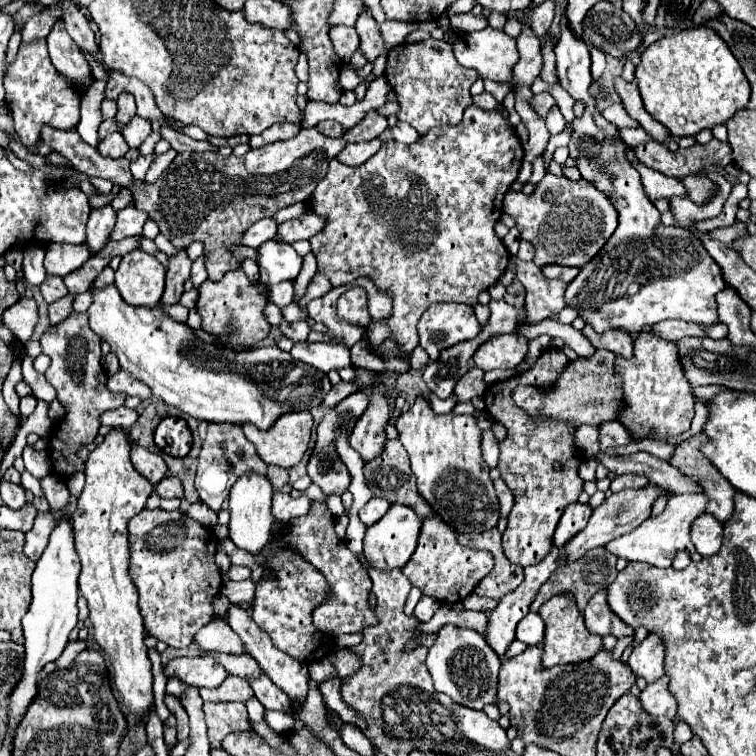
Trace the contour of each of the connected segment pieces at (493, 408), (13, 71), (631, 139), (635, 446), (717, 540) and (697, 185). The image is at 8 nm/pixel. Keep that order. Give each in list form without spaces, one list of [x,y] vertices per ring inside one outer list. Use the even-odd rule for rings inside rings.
[[[549,348],[541,354],[541,358],[535,362],[535,366],[529,372],[513,376],[503,382],[495,382],[483,394],[487,412],[493,416],[495,422],[507,428],[507,436],[499,444],[501,454],[499,454],[497,468],[501,472],[501,478],[513,492],[515,502],[509,512],[507,530],[503,534],[503,550],[505,550],[505,556],[519,566],[537,564],[549,554],[553,544],[553,532],[563,510],[569,504],[577,502],[577,496],[583,490],[583,480],[579,478],[579,472],[577,472],[583,452],[575,446],[573,434],[577,426],[573,422],[559,422],[545,416],[531,418],[525,410],[515,406],[515,402],[511,400],[511,392],[519,384],[543,388],[543,390],[551,388],[559,380],[567,362],[569,360],[561,350]],[[553,462],[561,462],[565,470],[563,472],[555,470]]]
[[[45,38],[19,46],[17,58],[13,64],[9,64],[5,74],[5,102],[13,114],[15,132],[19,134],[21,144],[33,154],[37,154],[43,126],[73,130],[79,124],[81,96],[75,86],[71,86],[61,74],[57,74],[57,70],[49,62]]]
[[[640,126],[619,128],[619,132],[623,138],[623,141],[628,147],[636,146],[639,143],[654,141]]]
[[[645,438],[645,440],[637,440],[637,442],[631,442],[629,446],[621,446],[621,448],[617,448],[617,450],[603,450],[605,454],[609,454],[609,456],[631,456],[633,452],[641,452],[641,450],[645,450],[645,452],[649,452],[649,454],[653,454],[653,456],[661,456],[661,458],[671,458],[673,456],[673,446],[671,444],[665,444],[665,442],[657,442],[657,440],[649,440],[649,438]]]
[[[701,514],[701,518],[697,518],[697,522],[693,522],[691,542],[695,544],[697,552],[703,558],[713,556],[721,548],[721,542],[723,542],[723,526],[711,514]]]
[[[693,174],[693,176],[689,176],[689,178],[683,178],[681,182],[685,184],[685,188],[687,188],[687,192],[689,192],[689,198],[691,198],[693,202],[697,202],[697,204],[705,204],[705,200],[713,196],[713,188],[715,188],[715,186],[713,186],[713,182],[711,182],[707,176],[697,176],[697,174]]]

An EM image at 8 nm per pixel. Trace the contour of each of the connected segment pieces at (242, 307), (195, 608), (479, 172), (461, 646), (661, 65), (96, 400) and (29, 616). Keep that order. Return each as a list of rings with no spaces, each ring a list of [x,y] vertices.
[[[239,268],[235,272],[225,274],[221,280],[205,280],[199,286],[197,312],[203,318],[203,330],[217,336],[221,346],[255,346],[263,338],[267,338],[269,324],[263,316],[263,308],[267,304],[267,288],[261,282],[249,282],[245,272]]]
[[[141,510],[129,520],[129,574],[139,590],[147,634],[173,648],[189,646],[201,626],[215,616],[211,600],[221,594],[223,578],[215,564],[219,540],[181,510]]]
[[[475,104],[467,106],[467,110],[463,114],[463,120],[459,124],[433,128],[433,130],[427,132],[427,136],[421,138],[421,142],[417,142],[413,146],[405,146],[405,144],[399,144],[395,140],[383,142],[381,150],[375,156],[371,156],[365,164],[355,166],[355,168],[345,166],[339,160],[329,162],[327,176],[317,184],[317,188],[315,188],[313,196],[311,196],[311,210],[315,214],[323,216],[327,220],[327,226],[325,226],[325,230],[321,234],[315,234],[309,242],[311,242],[313,254],[317,256],[317,272],[325,274],[331,280],[331,284],[351,284],[359,276],[365,276],[365,278],[369,278],[377,286],[379,292],[387,292],[393,298],[393,312],[391,312],[391,316],[385,318],[385,320],[371,320],[369,322],[369,328],[367,328],[369,334],[367,334],[367,338],[369,338],[369,344],[373,346],[375,352],[381,350],[381,346],[383,346],[385,340],[395,340],[395,344],[397,344],[395,358],[409,358],[411,352],[415,350],[415,346],[419,344],[417,322],[419,322],[421,314],[431,304],[435,304],[435,302],[463,302],[463,304],[475,306],[479,292],[487,290],[489,286],[493,286],[499,280],[499,276],[505,272],[505,268],[509,264],[509,252],[505,250],[503,242],[495,236],[493,226],[495,226],[495,222],[503,214],[503,196],[511,188],[511,184],[515,182],[517,170],[519,170],[521,162],[523,162],[523,146],[521,146],[517,134],[507,128],[505,116],[499,110],[487,112],[487,110],[481,110]]]
[[[443,626],[439,630],[437,642],[429,648],[427,668],[433,676],[435,688],[447,696],[451,696],[457,704],[483,710],[487,704],[497,702],[497,674],[499,674],[501,660],[479,632],[469,632],[459,626]]]
[[[705,26],[689,28],[683,30],[681,34],[661,38],[655,44],[651,44],[649,50],[641,54],[641,62],[635,70],[635,78],[647,112],[677,138],[695,136],[705,128],[713,128],[715,124],[725,124],[729,118],[733,118],[737,110],[743,110],[747,106],[751,94],[749,82],[739,62],[733,58],[731,50],[725,46],[725,42],[721,42],[721,38],[717,38],[715,30],[707,30]]]
[[[71,312],[67,320],[51,326],[41,336],[43,354],[51,358],[51,366],[45,372],[47,382],[57,390],[57,400],[65,408],[65,416],[55,424],[55,432],[49,436],[49,458],[53,474],[59,480],[71,478],[75,472],[83,470],[83,460],[77,456],[79,446],[91,444],[101,428],[99,416],[107,410],[123,406],[127,394],[111,392],[107,388],[107,378],[101,378],[101,344],[99,336],[89,328],[89,318],[79,312]]]
[[[59,520],[57,528],[51,534],[49,546],[45,548],[43,556],[37,562],[37,568],[33,572],[33,600],[23,616],[23,646],[25,646],[25,658],[23,658],[23,676],[13,688],[13,694],[9,696],[7,704],[7,716],[9,716],[9,730],[15,732],[19,722],[23,720],[27,708],[39,694],[39,680],[37,674],[43,670],[45,664],[55,662],[67,642],[69,634],[77,624],[77,578],[79,578],[79,558],[73,546],[73,528],[69,520]]]

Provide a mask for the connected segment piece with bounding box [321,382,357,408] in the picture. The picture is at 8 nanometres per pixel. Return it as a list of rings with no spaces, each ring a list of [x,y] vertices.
[[[339,382],[331,388],[331,392],[325,396],[325,402],[321,404],[323,408],[335,408],[343,398],[347,398],[349,394],[353,394],[357,390],[357,386],[353,382]]]

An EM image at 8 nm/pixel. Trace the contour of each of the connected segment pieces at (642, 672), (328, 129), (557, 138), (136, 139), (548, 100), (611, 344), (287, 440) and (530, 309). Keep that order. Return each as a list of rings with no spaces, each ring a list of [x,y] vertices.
[[[647,634],[647,638],[633,650],[631,658],[629,658],[629,668],[633,668],[633,672],[637,676],[643,676],[647,680],[647,684],[655,682],[657,678],[661,678],[665,674],[663,670],[663,660],[665,660],[665,644],[663,638],[659,634]]]
[[[325,120],[325,122],[319,122],[317,128],[321,130],[321,134],[329,136],[329,138],[341,138],[345,134],[345,128],[333,120]]]
[[[566,124],[563,132],[550,137],[547,148],[544,152],[544,163],[546,172],[548,172],[548,165],[550,160],[552,159],[554,151],[558,147],[567,146],[569,144],[571,138],[571,132],[572,130],[569,124]]]
[[[135,116],[135,118],[125,126],[125,130],[121,130],[121,134],[123,134],[125,142],[127,142],[131,148],[139,148],[141,142],[151,134],[151,124],[149,124],[145,118]]]
[[[536,94],[529,100],[529,104],[531,104],[531,108],[537,112],[537,116],[545,120],[547,114],[549,114],[549,110],[555,106],[555,100],[553,100],[553,96],[549,96],[549,94]]]
[[[585,326],[583,334],[595,348],[611,350],[615,354],[621,354],[623,358],[629,358],[629,354],[633,354],[633,336],[627,330],[605,330],[603,334],[597,334],[591,326]]]
[[[289,412],[277,418],[269,430],[257,430],[251,422],[245,422],[241,428],[257,446],[257,454],[265,464],[291,468],[301,462],[307,450],[313,418],[309,412]]]
[[[517,262],[517,280],[525,286],[525,308],[529,324],[537,324],[553,314],[559,314],[565,304],[567,284],[563,280],[549,280],[533,262]]]

